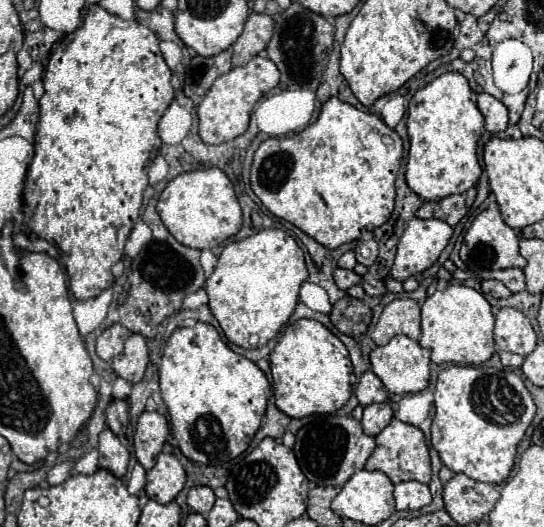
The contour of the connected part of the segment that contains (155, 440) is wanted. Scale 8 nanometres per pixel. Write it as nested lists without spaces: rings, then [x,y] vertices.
[[[144,412],[138,418],[134,432],[134,452],[144,470],[150,470],[156,464],[156,456],[160,454],[168,436],[168,422],[158,412]]]

